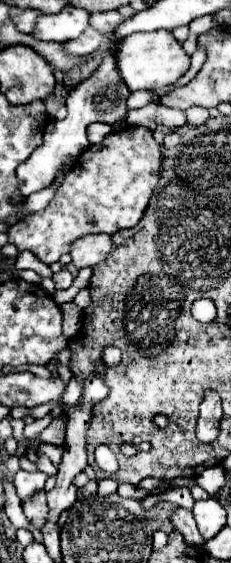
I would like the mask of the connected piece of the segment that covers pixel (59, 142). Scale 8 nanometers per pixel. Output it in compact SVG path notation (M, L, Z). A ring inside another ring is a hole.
M107 53L99 69L85 81L81 81L77 87L71 89L67 97L67 117L63 121L49 121L45 125L45 139L43 145L33 151L33 157L29 157L25 163L17 167L17 179L21 185L21 193L31 195L35 191L41 191L49 187L55 181L57 171L65 163L65 159L79 157L87 147L87 135L85 129L91 121L105 121L107 125L115 125L127 117L127 101L129 89L125 83L121 83L121 77L117 77L117 67L113 67L113 53Z

